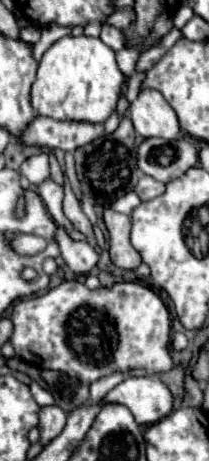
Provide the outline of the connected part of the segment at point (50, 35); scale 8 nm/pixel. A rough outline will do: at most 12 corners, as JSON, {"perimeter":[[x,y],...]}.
{"perimeter":[[41,27],[41,39],[35,43],[39,59],[57,39],[69,35],[71,27]]}

